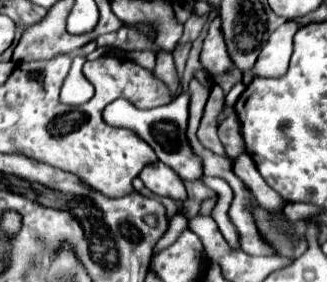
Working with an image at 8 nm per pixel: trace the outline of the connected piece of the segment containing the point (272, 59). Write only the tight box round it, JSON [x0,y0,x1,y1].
[243,23,297,85]

